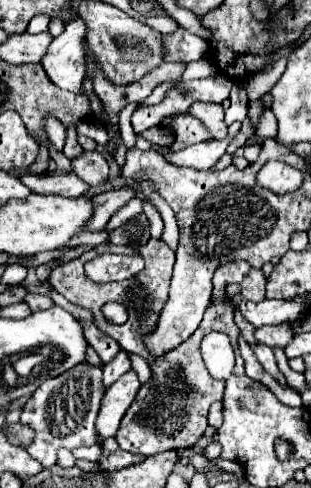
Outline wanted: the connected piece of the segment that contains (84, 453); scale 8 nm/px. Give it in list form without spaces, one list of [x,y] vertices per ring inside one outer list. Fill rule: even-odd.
[[[100,446],[79,447],[73,449],[71,452],[76,459],[86,459],[96,462],[98,456],[100,456]]]

